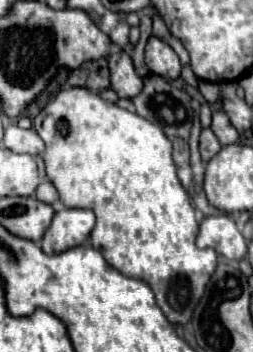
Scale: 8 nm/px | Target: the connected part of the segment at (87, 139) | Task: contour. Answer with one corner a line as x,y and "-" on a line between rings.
79,86
61,90
37,114
33,126
45,142
45,170
47,178
59,192
59,200
67,208
91,208
97,216
95,230
91,232
91,244
115,270
145,280
153,288
157,306
169,322
187,324
197,300
205,292
209,276
215,272
217,252
213,252
213,248
197,248
195,244
199,224
195,220
195,208
177,178
169,138
149,120
103,100
97,92

